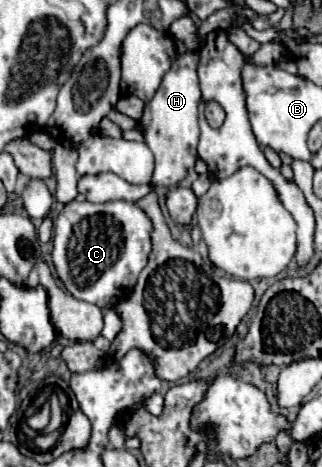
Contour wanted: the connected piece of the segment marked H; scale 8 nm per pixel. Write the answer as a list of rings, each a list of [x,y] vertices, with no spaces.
[[[186,52],[176,56],[170,70],[164,74],[160,88],[154,98],[146,104],[144,116],[140,120],[140,130],[144,142],[156,158],[156,168],[152,176],[154,186],[176,186],[188,174],[188,166],[198,160],[198,102],[200,102],[200,80],[198,80],[198,54]]]

